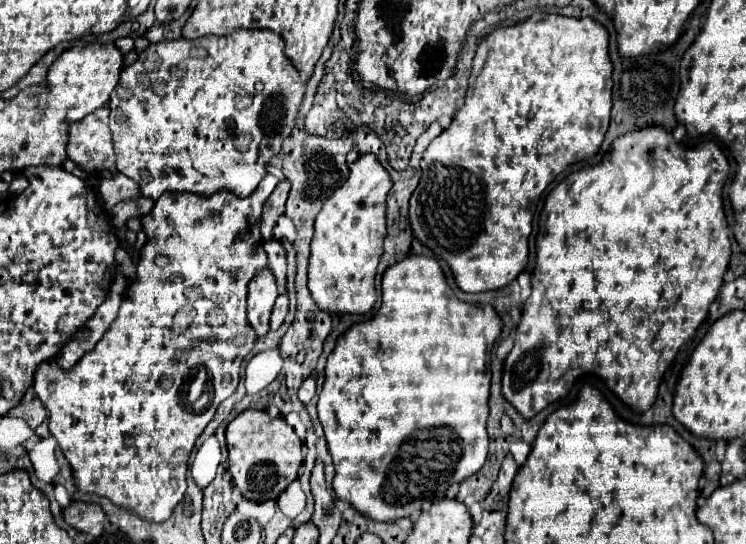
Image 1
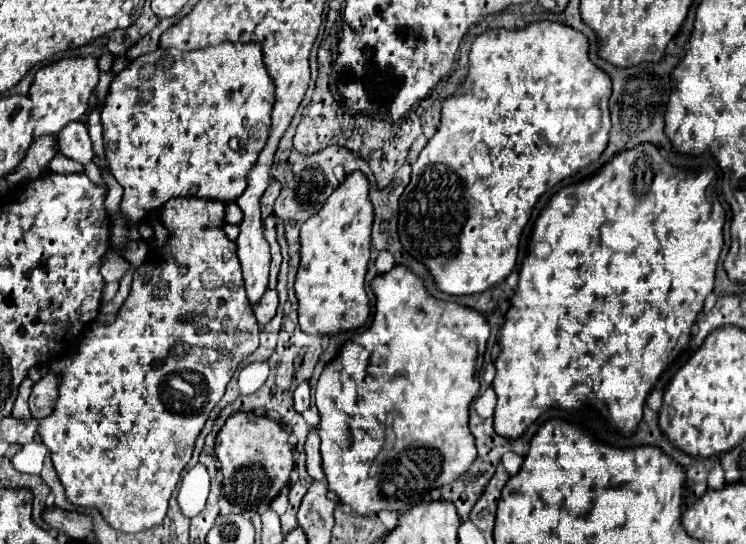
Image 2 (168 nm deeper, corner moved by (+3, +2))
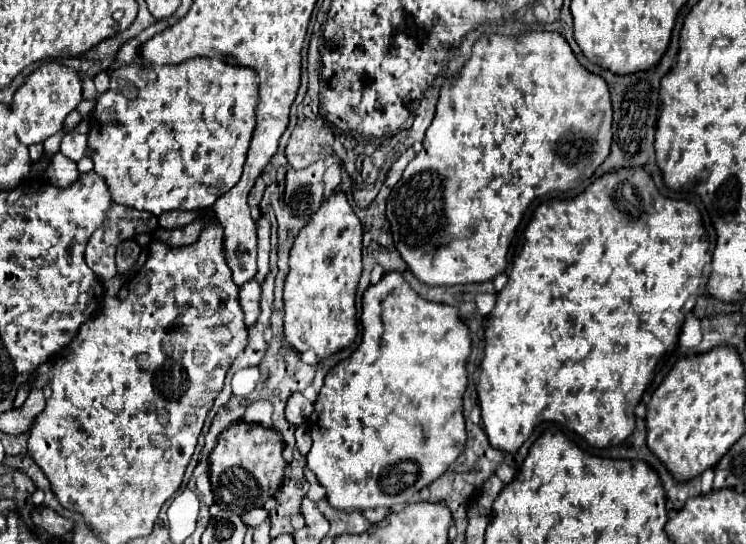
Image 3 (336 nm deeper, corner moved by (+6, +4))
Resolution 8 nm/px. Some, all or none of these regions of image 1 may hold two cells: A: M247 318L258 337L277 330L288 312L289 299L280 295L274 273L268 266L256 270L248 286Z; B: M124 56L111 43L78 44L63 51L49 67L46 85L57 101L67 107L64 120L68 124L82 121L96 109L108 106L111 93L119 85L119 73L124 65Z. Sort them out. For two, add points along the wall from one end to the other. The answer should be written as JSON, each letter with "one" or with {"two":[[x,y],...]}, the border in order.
{"A":{"two":[[279,294],[275,298],[270,311],[270,329]]},"B":"one"}

